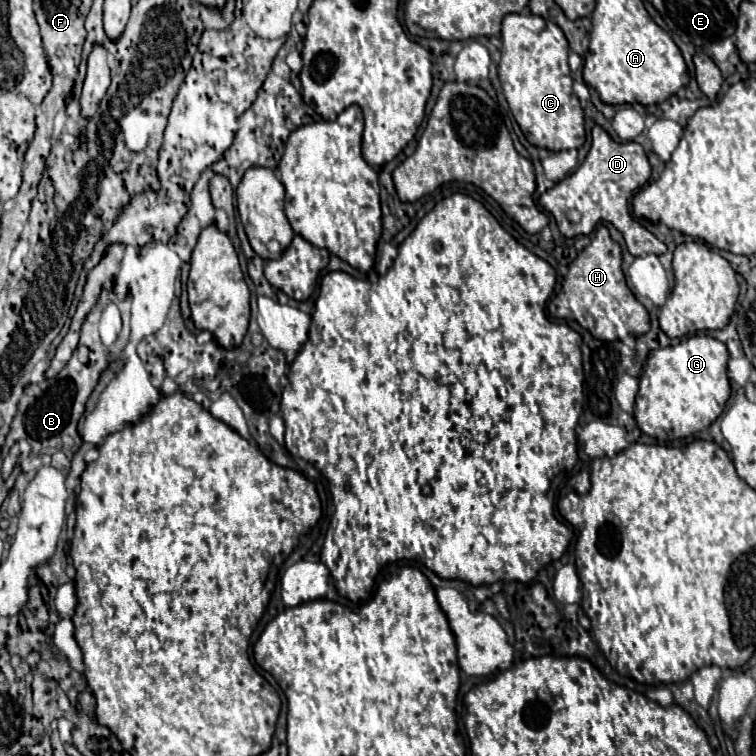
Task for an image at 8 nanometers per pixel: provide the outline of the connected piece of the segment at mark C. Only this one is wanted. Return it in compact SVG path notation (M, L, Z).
M508 14L501 25L501 60L498 64L498 76L502 82L502 92L508 100L508 106L524 132L526 140L532 146L546 148L552 152L580 148L586 140L585 119L578 96L572 92L572 78L568 68L568 40L564 32L550 20L534 14Z

